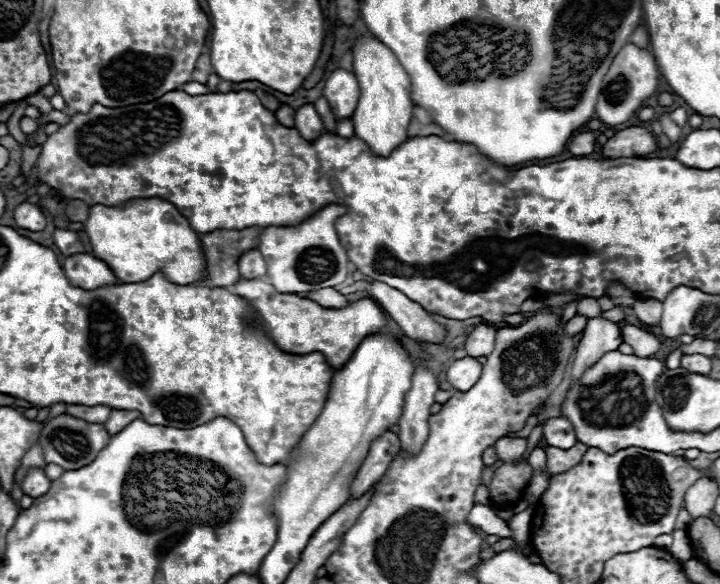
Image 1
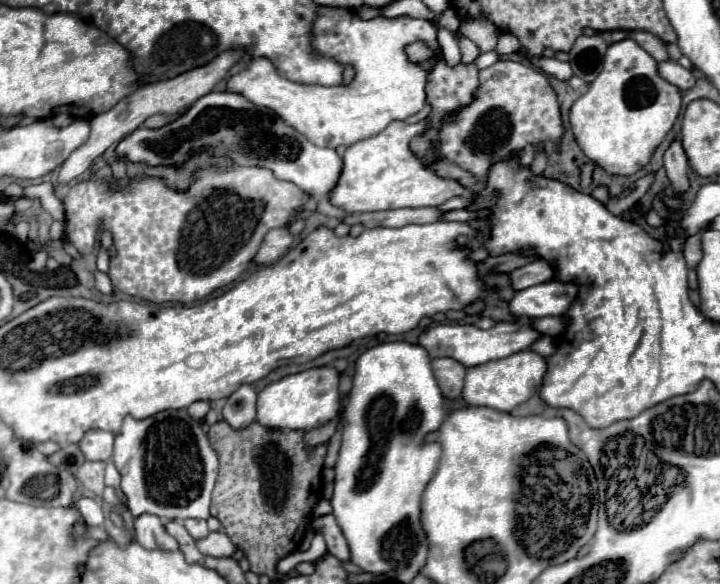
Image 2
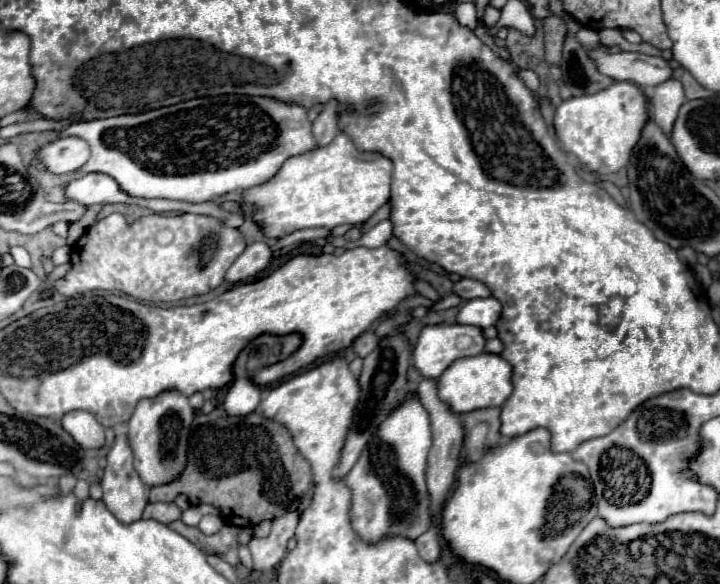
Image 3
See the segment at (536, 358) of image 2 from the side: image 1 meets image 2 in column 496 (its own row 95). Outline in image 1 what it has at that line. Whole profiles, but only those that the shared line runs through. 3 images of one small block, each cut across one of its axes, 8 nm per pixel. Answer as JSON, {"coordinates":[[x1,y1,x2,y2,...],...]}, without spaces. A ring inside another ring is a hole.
{"coordinates":[[360,36,352,48,354,58,354,76,360,84,360,98,358,106,352,114,354,134,364,140,376,154,388,156,398,144,402,144,408,134,408,124,412,118,414,102,410,98,410,76,398,64,396,56,374,36]]}

